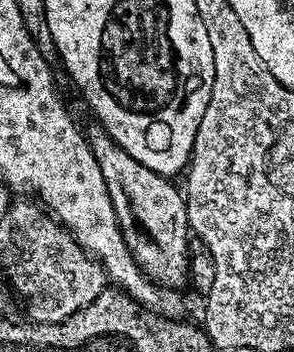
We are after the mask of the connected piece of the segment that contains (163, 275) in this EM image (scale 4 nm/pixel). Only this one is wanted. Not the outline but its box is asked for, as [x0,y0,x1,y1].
[85,124,192,291]

